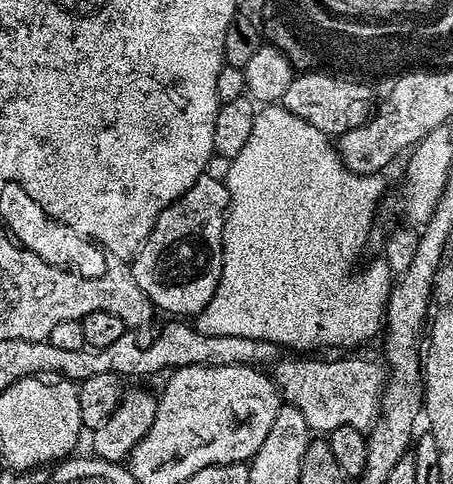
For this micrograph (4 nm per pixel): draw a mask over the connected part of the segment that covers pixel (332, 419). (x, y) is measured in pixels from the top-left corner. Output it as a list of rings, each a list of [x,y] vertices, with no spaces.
[[[319,357],[280,358],[273,367],[275,386],[284,404],[296,407],[305,417],[308,428],[315,433],[326,433],[337,429],[337,425],[353,425],[353,429],[366,432],[375,422],[383,397],[385,371],[371,359],[315,359]]]

